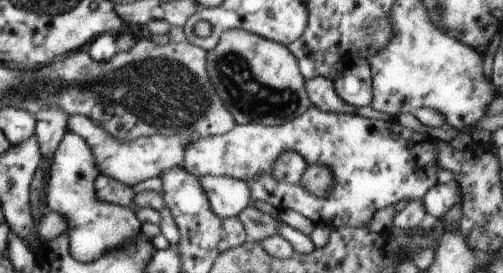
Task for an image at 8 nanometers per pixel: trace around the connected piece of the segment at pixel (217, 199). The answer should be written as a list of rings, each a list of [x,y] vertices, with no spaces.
[[[204,176],[200,178],[200,184],[212,212],[220,218],[238,216],[238,212],[252,202],[252,190],[246,180],[230,176]]]

